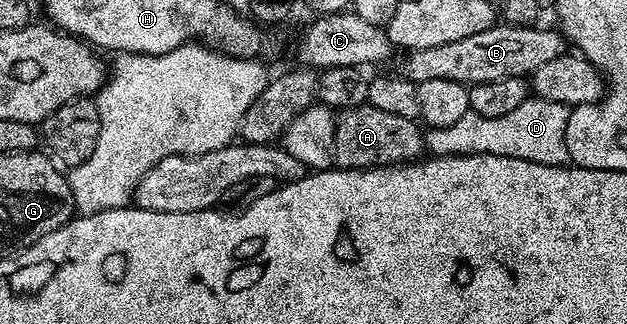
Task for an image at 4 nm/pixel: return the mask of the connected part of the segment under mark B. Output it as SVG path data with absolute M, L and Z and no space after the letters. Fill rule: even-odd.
M498 22L493 28L468 34L468 38L444 42L444 46L412 48L401 53L396 72L417 85L432 82L432 78L444 78L467 86L517 76L530 78L540 66L552 62L552 58L560 58L568 48L566 37L557 27L538 27Z

